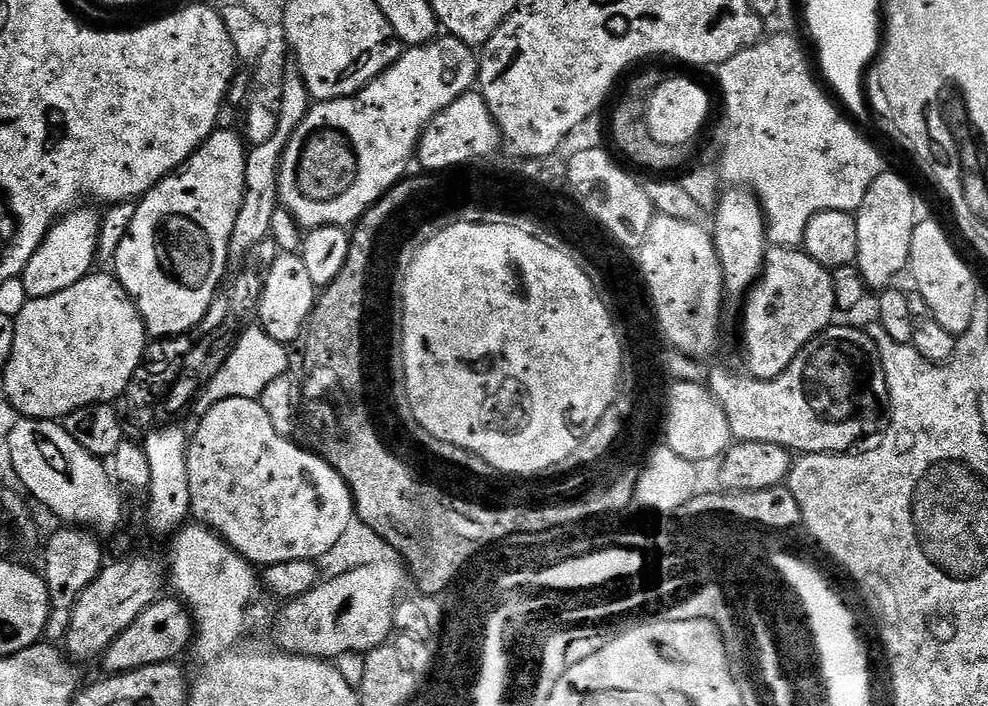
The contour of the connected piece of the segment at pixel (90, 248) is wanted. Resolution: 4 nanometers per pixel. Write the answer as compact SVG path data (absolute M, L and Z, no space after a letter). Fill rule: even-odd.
M85 206L77 207L60 217L52 225L51 231L38 246L38 250L30 258L30 262L24 267L23 281L26 294L33 300L46 298L50 294L58 294L58 290L64 290L66 286L74 286L82 277L89 275L93 269L93 260L98 254L100 243L101 217L90 212Z

